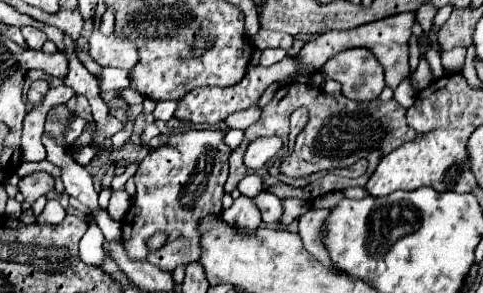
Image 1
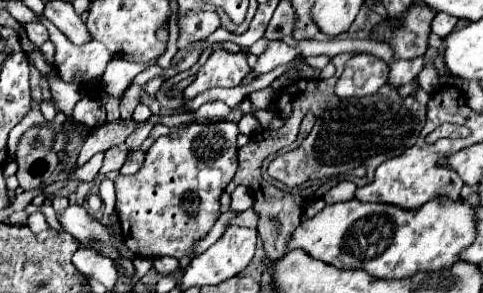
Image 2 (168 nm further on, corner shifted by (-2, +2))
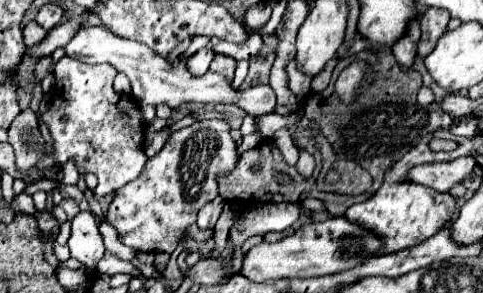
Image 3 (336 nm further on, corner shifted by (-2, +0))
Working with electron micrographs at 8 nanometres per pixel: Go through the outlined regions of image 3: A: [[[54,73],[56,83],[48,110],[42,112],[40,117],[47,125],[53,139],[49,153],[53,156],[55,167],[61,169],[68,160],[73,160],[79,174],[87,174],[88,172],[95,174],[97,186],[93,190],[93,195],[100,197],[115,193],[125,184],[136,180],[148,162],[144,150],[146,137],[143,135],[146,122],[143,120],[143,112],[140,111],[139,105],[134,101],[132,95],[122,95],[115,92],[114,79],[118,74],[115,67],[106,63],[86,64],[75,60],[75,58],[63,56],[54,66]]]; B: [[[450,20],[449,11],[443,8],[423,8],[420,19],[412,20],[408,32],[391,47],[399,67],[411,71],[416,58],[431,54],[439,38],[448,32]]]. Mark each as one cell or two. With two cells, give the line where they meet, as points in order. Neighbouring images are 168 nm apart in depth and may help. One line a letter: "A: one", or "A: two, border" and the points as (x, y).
A: one
B: two, border (419, 20), (420, 35), (416, 47), (418, 56)

